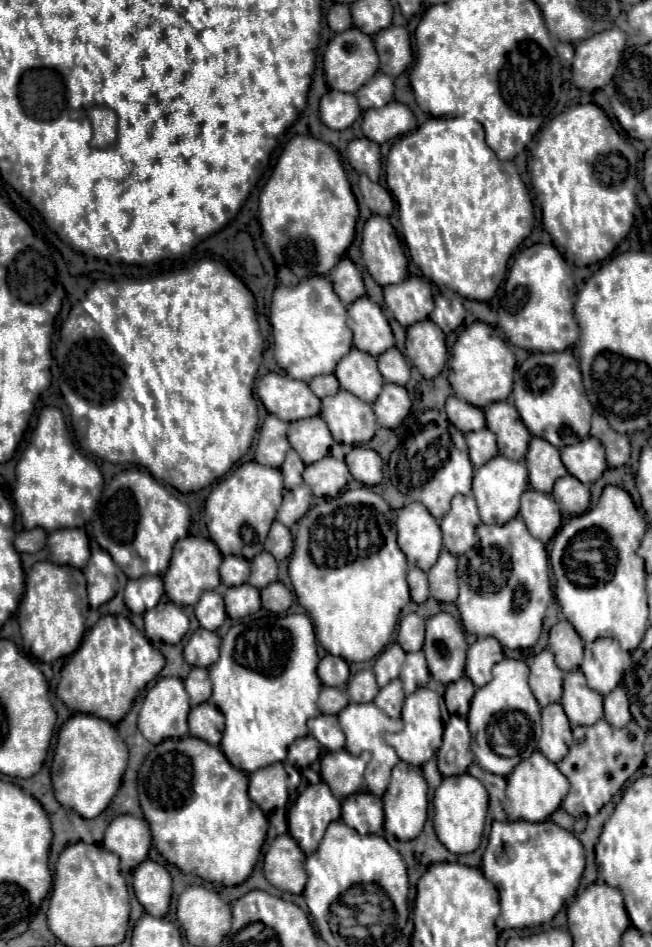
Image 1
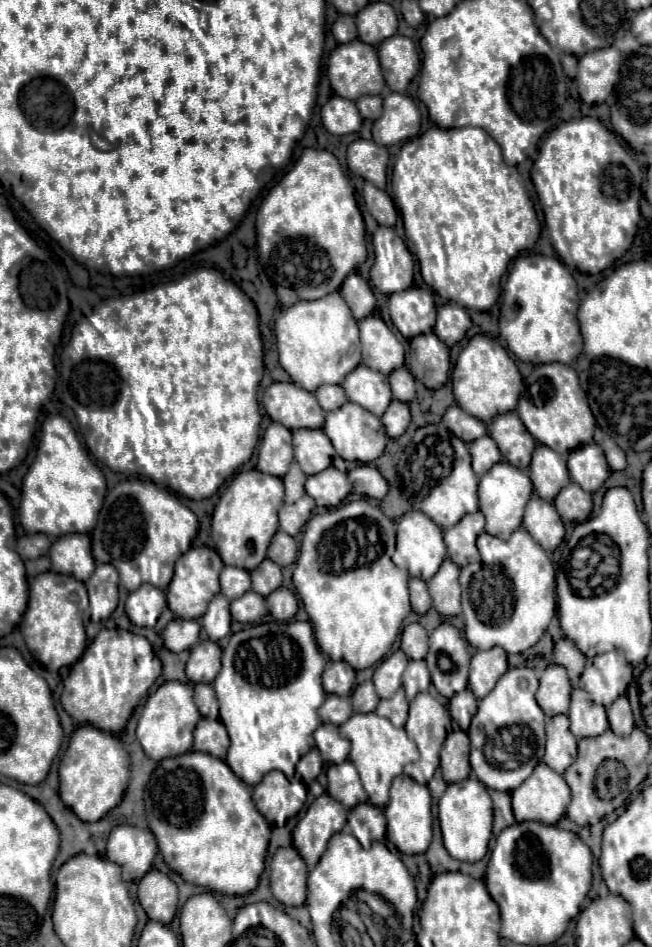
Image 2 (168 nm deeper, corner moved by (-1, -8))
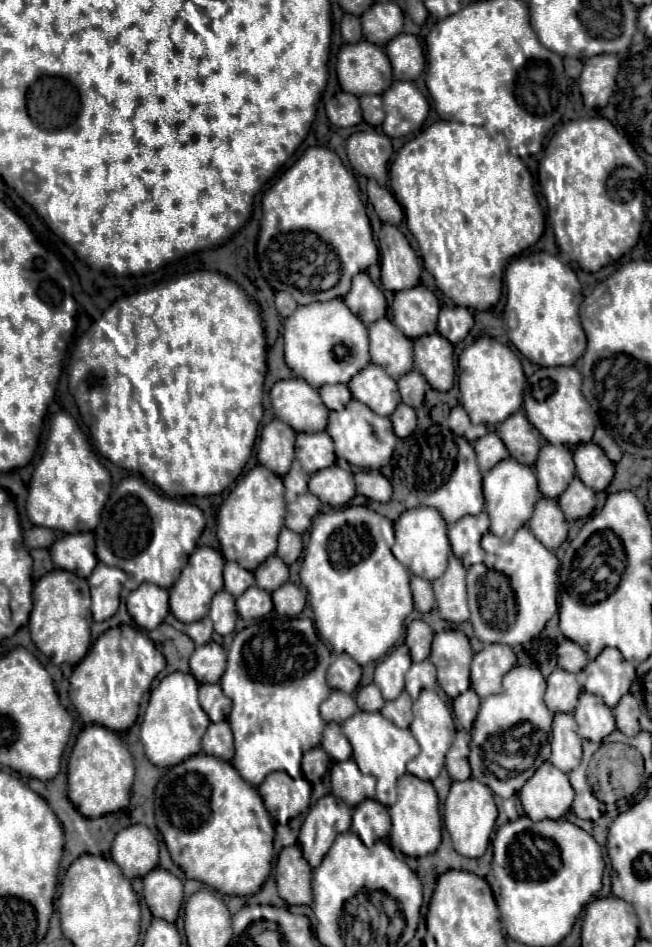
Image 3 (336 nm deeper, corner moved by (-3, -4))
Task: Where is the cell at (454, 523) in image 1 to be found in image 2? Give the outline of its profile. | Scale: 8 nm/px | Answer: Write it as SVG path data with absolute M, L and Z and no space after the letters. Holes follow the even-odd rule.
M475 511L475 513L463 515L457 525L443 531L447 553L449 553L449 559L453 559L453 563L457 563L459 567L465 567L467 563L473 563L479 559L475 539L483 531L483 527L485 527L485 517L481 511Z

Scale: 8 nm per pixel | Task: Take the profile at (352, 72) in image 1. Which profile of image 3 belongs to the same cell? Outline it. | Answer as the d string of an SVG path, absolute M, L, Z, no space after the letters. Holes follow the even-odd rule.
M361 39L359 43L351 43L345 45L339 55L337 55L337 77L339 77L339 85L343 91L351 93L351 95L381 95L391 83L393 83L393 75L391 75L391 63L385 55L383 47L377 47L373 43L367 43L367 39Z

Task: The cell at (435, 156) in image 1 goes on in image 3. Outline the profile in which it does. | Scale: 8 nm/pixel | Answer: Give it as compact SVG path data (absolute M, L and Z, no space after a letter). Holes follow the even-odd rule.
M437 121L433 123L431 127L423 129L421 135L417 135L415 139L407 141L395 161L391 163L391 169L389 169L389 177L391 177L391 189L397 197L397 201L401 203L403 211L405 211L405 217L407 217L407 227L409 231L413 233L413 237L417 239L419 243L419 251L421 251L421 257L423 257L423 263L425 263L425 269L433 275L435 279L435 285L437 289L447 295L451 301L455 301L455 305L461 305L461 307L467 307L467 309L477 309L477 311L485 311L485 309L491 309L499 299L501 299L501 289L503 289L503 269L505 269L505 263L519 255L523 249L531 247L531 243L535 245L539 241L539 237L543 235L543 229L545 229L545 217L543 217L543 211L541 211L541 205L533 193L533 179L531 179L531 173L527 169L527 165L509 153L509 147L507 147L507 139L503 133L491 133L487 131L485 127L475 127L475 125L465 125L465 123L457 123L457 121Z

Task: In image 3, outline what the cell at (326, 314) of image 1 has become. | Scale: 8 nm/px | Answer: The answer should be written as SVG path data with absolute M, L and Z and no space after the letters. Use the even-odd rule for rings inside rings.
M343 299L297 307L297 311L283 321L283 339L285 363L315 389L325 383L349 383L353 375L371 363L367 327L351 315Z

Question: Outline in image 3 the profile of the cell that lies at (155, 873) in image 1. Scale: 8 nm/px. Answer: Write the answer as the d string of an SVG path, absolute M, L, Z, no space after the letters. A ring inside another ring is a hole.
M155 867L143 877L143 897L153 917L173 923L183 903L183 883L169 871Z

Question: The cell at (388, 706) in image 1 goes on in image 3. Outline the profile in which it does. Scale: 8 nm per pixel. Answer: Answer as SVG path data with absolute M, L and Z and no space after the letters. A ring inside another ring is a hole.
M403 691L399 695L399 699L395 701L387 701L381 709L381 715L391 719L391 723L395 723L397 727L403 727L403 729L409 729L411 725L411 719L413 719L413 713L411 713L411 697Z

